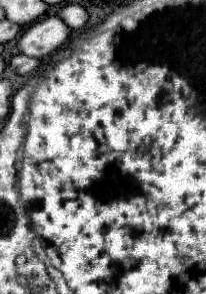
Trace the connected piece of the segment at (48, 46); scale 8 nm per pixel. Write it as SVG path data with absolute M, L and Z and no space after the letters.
M44 17L32 23L18 39L20 53L28 57L42 59L56 51L70 35L70 29L60 21L60 17Z

